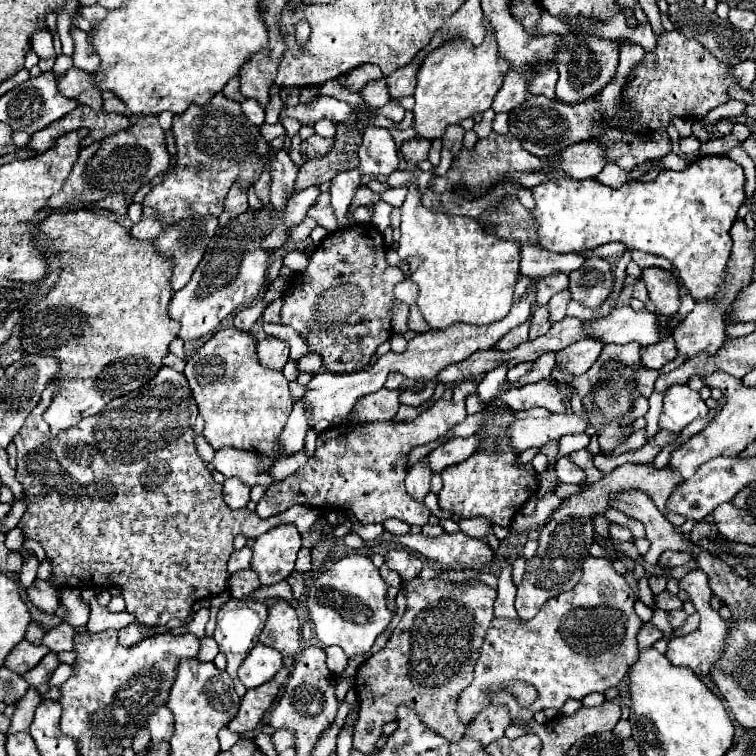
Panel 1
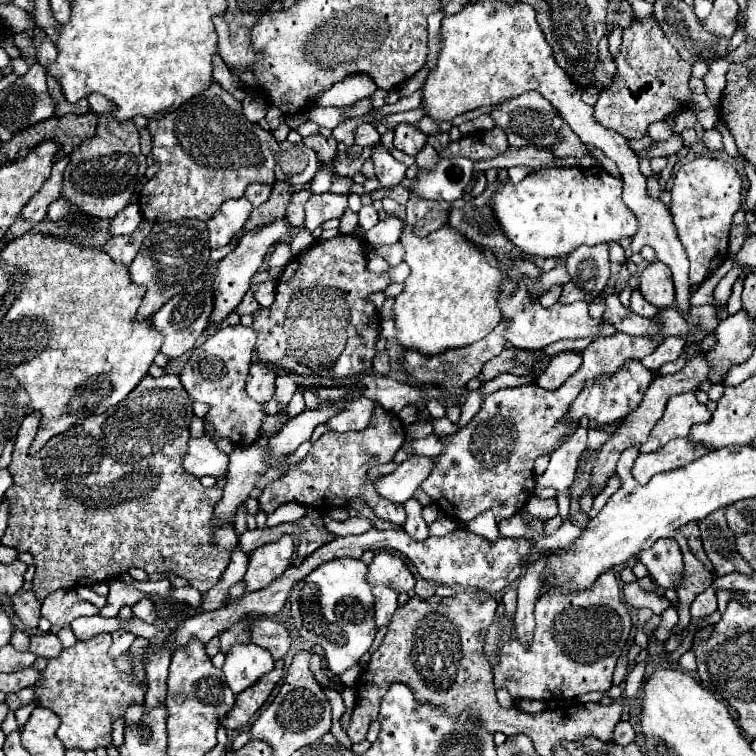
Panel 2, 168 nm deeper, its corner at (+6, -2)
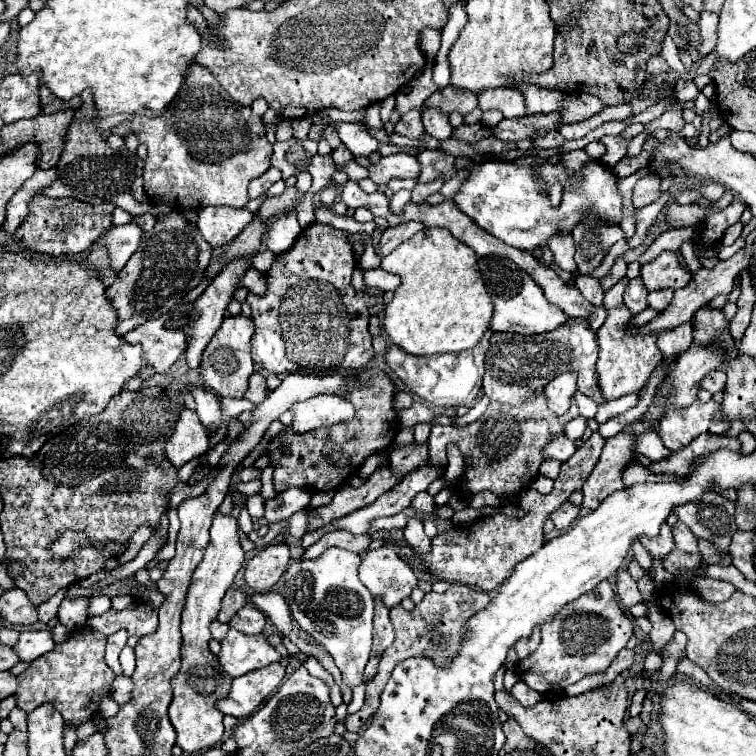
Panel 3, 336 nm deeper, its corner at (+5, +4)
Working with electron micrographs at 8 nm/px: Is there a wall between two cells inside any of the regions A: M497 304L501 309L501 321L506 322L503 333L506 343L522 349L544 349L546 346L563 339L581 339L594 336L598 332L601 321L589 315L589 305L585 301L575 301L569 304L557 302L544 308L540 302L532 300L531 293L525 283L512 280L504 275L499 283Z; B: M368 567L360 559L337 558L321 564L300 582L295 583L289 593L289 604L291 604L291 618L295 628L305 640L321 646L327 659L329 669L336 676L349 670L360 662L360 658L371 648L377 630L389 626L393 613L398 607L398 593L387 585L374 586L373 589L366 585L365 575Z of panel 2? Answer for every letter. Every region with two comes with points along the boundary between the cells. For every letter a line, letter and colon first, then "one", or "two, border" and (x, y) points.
A: one
B: two, border (372, 589), (373, 617), (377, 629)

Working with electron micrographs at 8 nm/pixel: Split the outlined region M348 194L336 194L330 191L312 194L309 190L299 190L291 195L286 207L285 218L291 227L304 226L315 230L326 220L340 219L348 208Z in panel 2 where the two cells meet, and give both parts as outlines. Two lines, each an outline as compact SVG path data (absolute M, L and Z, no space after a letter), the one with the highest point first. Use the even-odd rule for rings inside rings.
M299 190L291 195L290 202L286 207L285 218L291 227L304 226L306 221L305 207L312 192L309 190Z
M330 191L323 194L312 194L306 203L306 221L304 228L315 230L326 220L340 219L348 208L348 194L336 194Z

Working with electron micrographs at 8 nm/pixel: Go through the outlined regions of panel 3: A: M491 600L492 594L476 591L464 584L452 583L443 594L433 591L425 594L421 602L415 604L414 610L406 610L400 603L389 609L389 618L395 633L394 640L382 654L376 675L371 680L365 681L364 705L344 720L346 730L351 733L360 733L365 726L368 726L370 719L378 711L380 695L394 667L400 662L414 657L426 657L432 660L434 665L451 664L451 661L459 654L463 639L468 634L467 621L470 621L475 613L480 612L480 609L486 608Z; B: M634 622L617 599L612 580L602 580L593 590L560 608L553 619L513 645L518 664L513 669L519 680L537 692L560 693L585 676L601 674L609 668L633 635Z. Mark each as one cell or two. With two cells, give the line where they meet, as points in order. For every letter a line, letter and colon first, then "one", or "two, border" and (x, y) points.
A: one
B: two, border (539, 627), (540, 641), (537, 648), (520, 660)

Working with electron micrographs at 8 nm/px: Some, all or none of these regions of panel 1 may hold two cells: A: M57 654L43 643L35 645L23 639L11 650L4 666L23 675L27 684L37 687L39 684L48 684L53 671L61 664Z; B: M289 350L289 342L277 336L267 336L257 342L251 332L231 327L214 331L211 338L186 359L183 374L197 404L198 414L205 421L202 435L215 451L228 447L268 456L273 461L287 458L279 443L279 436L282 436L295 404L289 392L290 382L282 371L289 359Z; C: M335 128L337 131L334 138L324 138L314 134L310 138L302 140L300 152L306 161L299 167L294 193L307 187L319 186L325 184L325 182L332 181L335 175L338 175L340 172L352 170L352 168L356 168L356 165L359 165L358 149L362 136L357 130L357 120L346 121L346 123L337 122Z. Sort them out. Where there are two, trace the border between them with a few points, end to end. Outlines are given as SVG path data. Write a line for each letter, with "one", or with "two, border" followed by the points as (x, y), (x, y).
A: two, border (49, 650), (32, 668), (21, 674)
B: two, border (257, 342), (256, 355), (258, 359), (267, 367), (281, 371)
C: two, border (334, 138), (329, 151), (323, 155), (306, 160)

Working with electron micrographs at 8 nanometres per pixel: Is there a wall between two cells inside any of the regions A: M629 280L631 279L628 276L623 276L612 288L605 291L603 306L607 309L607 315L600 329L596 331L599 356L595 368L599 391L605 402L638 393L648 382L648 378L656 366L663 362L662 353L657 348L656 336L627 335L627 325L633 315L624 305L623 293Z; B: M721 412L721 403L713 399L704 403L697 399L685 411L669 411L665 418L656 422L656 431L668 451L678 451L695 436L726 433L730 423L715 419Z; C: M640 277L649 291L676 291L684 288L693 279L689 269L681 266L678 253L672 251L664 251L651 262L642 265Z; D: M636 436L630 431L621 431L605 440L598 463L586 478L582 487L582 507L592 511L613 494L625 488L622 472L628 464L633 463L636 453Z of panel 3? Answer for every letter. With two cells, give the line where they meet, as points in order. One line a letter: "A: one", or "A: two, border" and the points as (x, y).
A: one
B: one
C: one
D: one

